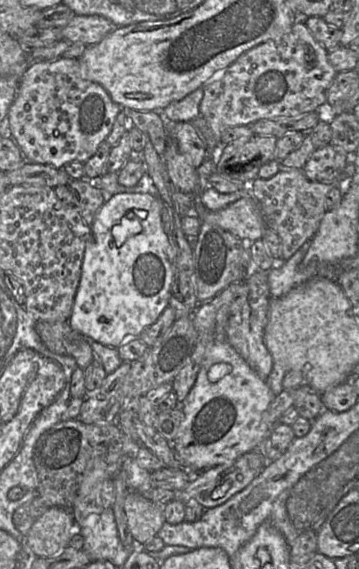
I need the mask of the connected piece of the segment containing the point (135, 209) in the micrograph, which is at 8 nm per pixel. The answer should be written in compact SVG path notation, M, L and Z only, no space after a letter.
M118 193L113 196L107 196L106 201L97 212L95 219L91 225L92 233L90 240L88 241L81 265L81 276L77 291L74 297L72 313L68 320L70 327L83 335L84 337L98 342L107 347L118 348L127 339L132 337L140 337L142 332L154 324L162 312L169 306L169 299L171 296L171 287L175 277L175 262L176 254L174 248L169 240L168 235L165 233L162 227L161 211L163 208L163 202L159 197L154 197L149 194L143 193Z

